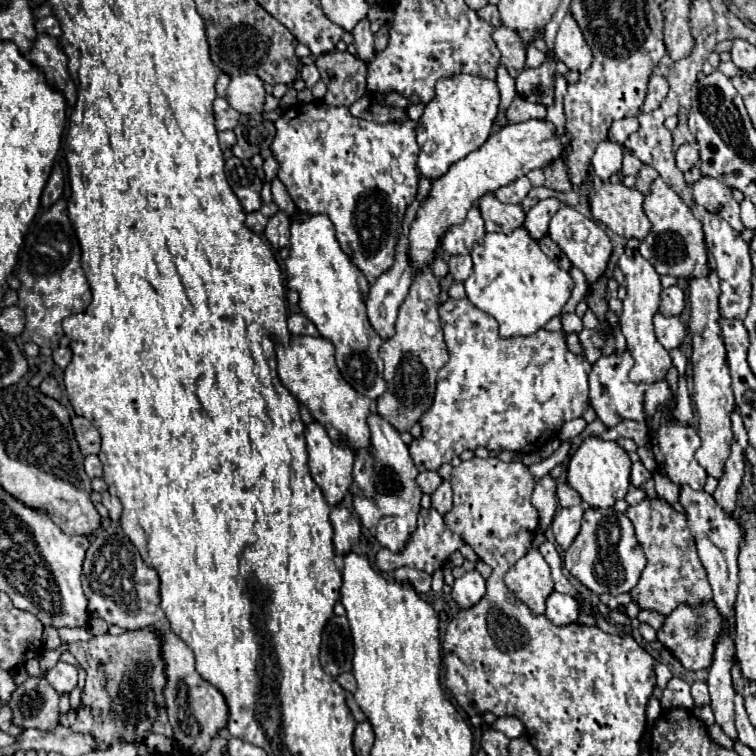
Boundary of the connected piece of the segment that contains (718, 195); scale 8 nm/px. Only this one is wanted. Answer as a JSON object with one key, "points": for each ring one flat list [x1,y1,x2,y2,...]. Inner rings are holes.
{"points":[[702,176,692,186,692,194,694,194,694,202,698,206,702,206,704,210,724,218,736,232,744,230,744,224,740,220,740,206,732,198,732,190,728,186,724,186,716,178]]}

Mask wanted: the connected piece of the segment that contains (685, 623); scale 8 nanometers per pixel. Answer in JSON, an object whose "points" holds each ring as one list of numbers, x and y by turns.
{"points":[[680,604,672,616,666,616,662,630,658,632,658,640,682,662,684,668,708,668,712,664,714,644,718,634,722,632,722,616,714,608,714,604,702,604,700,608,688,608]]}

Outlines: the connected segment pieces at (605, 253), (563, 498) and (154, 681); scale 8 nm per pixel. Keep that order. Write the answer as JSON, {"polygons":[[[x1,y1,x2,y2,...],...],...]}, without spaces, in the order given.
{"polygons":[[[564,206,550,220,548,236,570,258,572,266,576,266,576,268,580,268,584,272,588,282,598,280,598,276,604,272,604,268,608,264,608,258,610,258,610,252,612,252,612,244,610,244,610,238,606,236,606,232,594,220,582,216,578,210,574,210,570,206]],[[558,484,558,502,560,506,576,506,582,504,582,498,578,496,576,490,572,490,568,484]],[[142,628,124,632,120,636,94,636,90,642,72,642,68,646,68,652,86,670,86,688,82,694,80,710,70,710,68,714,60,716,60,724,72,728,74,732,88,732,98,740,104,740,104,748,100,750,106,750,118,738,124,738,126,742,142,742,150,734,152,716,156,716,156,704,162,704,162,690,166,684,164,662,160,660,160,638,156,636,156,632,152,632,152,628]]]}

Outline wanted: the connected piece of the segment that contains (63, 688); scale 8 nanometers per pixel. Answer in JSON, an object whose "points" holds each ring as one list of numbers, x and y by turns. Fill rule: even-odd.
{"points":[[60,660,54,668,46,672,46,680,60,696,70,694,78,686,78,670,72,664,66,664]]}

